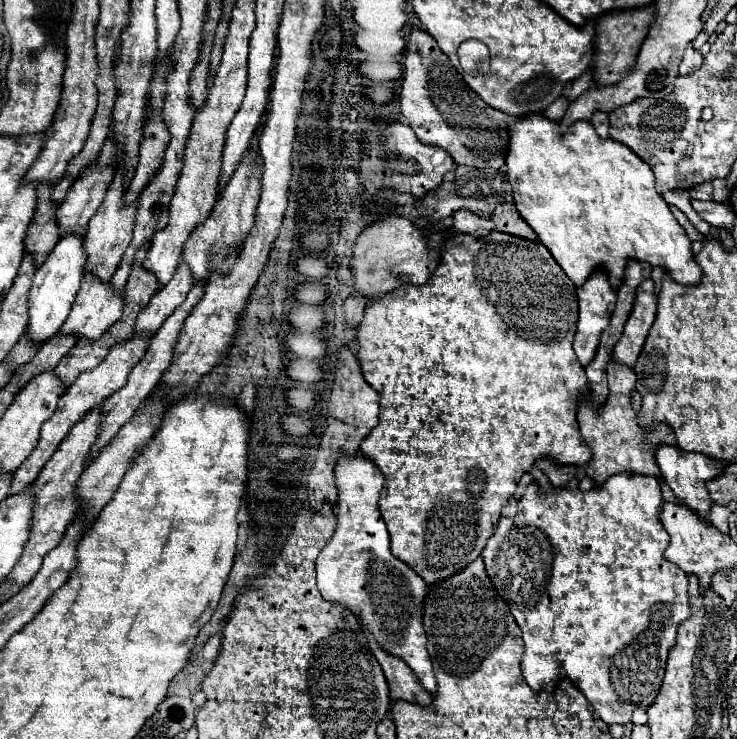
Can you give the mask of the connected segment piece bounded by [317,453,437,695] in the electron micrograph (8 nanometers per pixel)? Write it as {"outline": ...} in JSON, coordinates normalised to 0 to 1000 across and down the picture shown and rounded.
{"outline":[[[493,616],[460,618],[455,632],[460,675],[455,683],[457,716],[430,754],[430,794],[441,813],[463,819],[490,835],[493,848],[528,886],[547,892],[563,911],[571,930],[590,940],[593,922],[579,884],[574,851],[574,813],[579,789],[528,746],[528,721],[512,686],[520,662],[520,643]]]}

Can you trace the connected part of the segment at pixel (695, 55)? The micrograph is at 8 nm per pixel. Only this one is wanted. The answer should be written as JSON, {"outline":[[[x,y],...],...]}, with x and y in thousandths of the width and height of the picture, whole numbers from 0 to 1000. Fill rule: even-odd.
{"outline":[[[938,61],[929,66],[929,74],[924,80],[924,91],[921,91],[921,101],[938,101],[943,99],[954,85],[954,77],[948,69],[943,69]]]}

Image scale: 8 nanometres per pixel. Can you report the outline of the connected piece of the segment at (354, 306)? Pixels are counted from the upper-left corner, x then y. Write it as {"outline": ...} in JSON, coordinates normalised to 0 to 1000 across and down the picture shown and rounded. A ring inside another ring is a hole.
{"outline":[[[479,399],[479,402],[474,402],[471,407],[468,407],[468,434],[476,440],[476,442],[484,442],[487,437],[490,437],[490,432],[493,432],[493,421],[495,421],[495,415],[498,415],[498,410],[501,410],[503,405],[498,405],[498,402],[493,402],[493,399]]]}

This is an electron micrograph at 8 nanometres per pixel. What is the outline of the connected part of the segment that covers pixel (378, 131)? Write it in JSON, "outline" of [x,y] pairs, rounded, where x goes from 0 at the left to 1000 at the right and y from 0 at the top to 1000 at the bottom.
{"outline":[[[501,164],[501,175],[503,180],[495,188],[498,196],[487,226],[487,245],[501,261],[533,256],[569,269],[598,250],[601,234],[617,229],[617,218],[612,218],[607,204],[597,199],[574,196],[563,185],[560,175],[541,164]]]}

